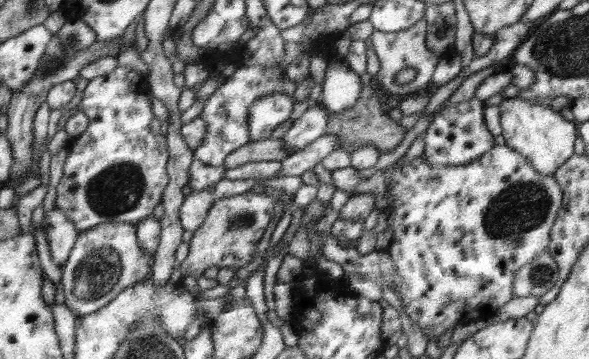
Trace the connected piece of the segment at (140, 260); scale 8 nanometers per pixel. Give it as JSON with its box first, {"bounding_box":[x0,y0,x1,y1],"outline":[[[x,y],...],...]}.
{"bounding_box":[61,222,154,317],"outline":[[[108,222],[80,232],[66,263],[61,268],[61,285],[65,304],[71,307],[78,317],[90,315],[110,304],[120,292],[132,287],[138,280],[151,277],[154,271],[154,253],[146,253],[138,240],[138,226],[134,223]]]}

